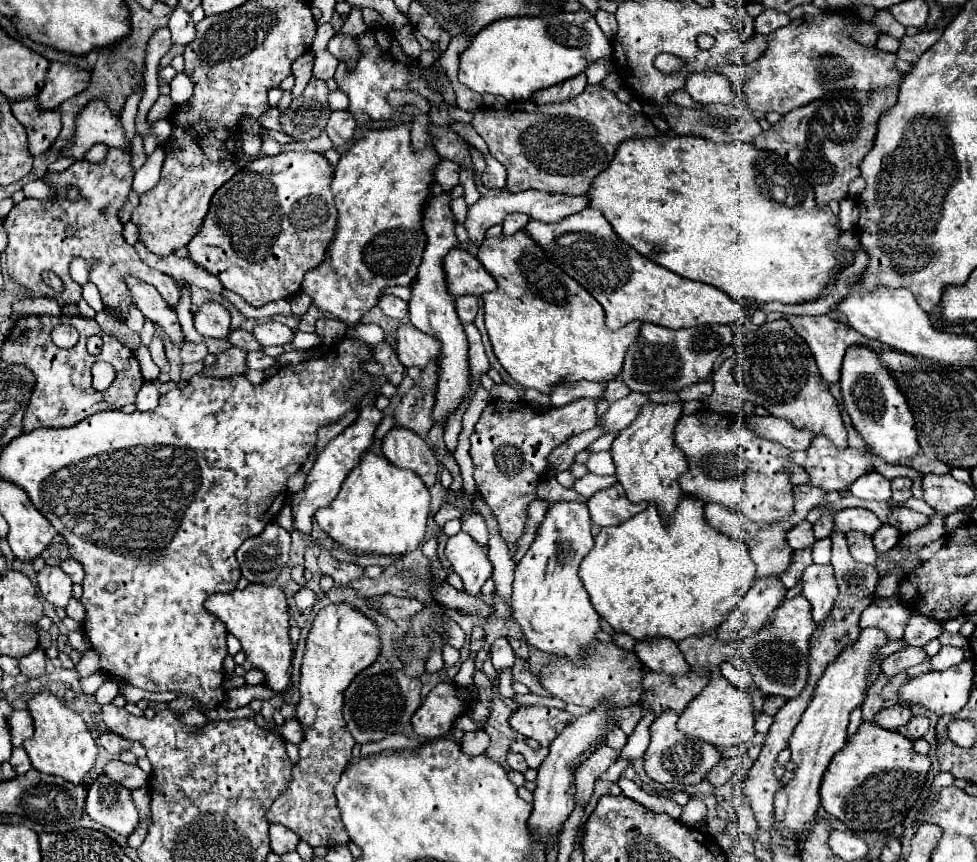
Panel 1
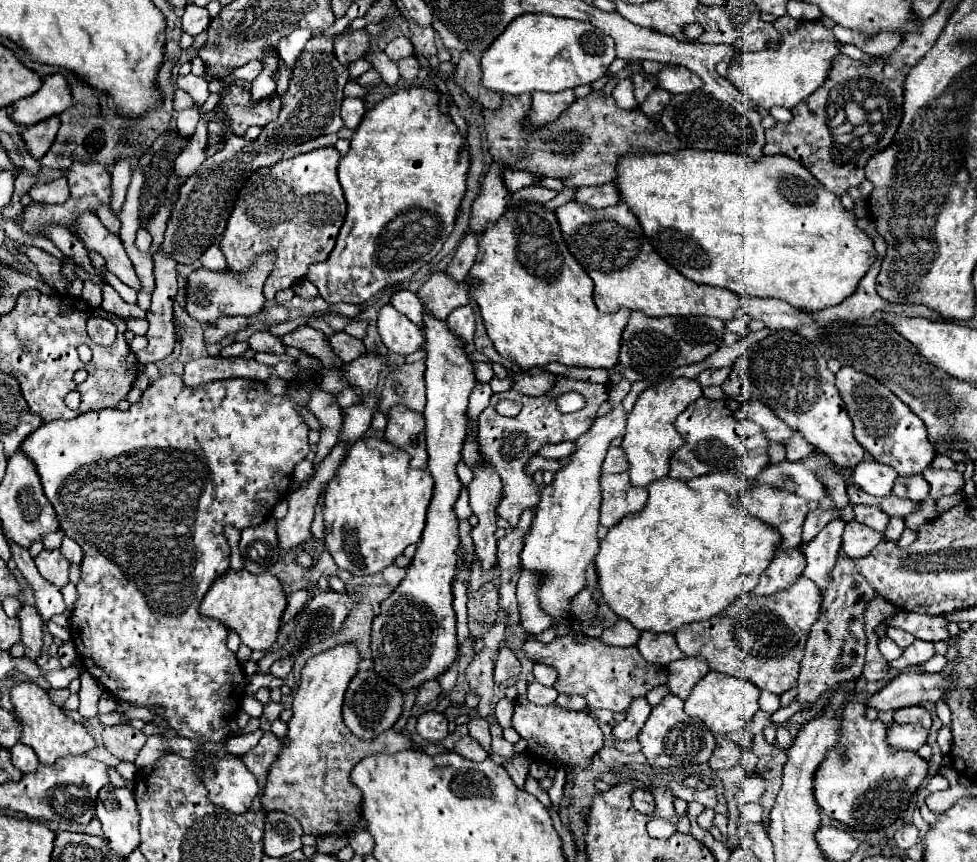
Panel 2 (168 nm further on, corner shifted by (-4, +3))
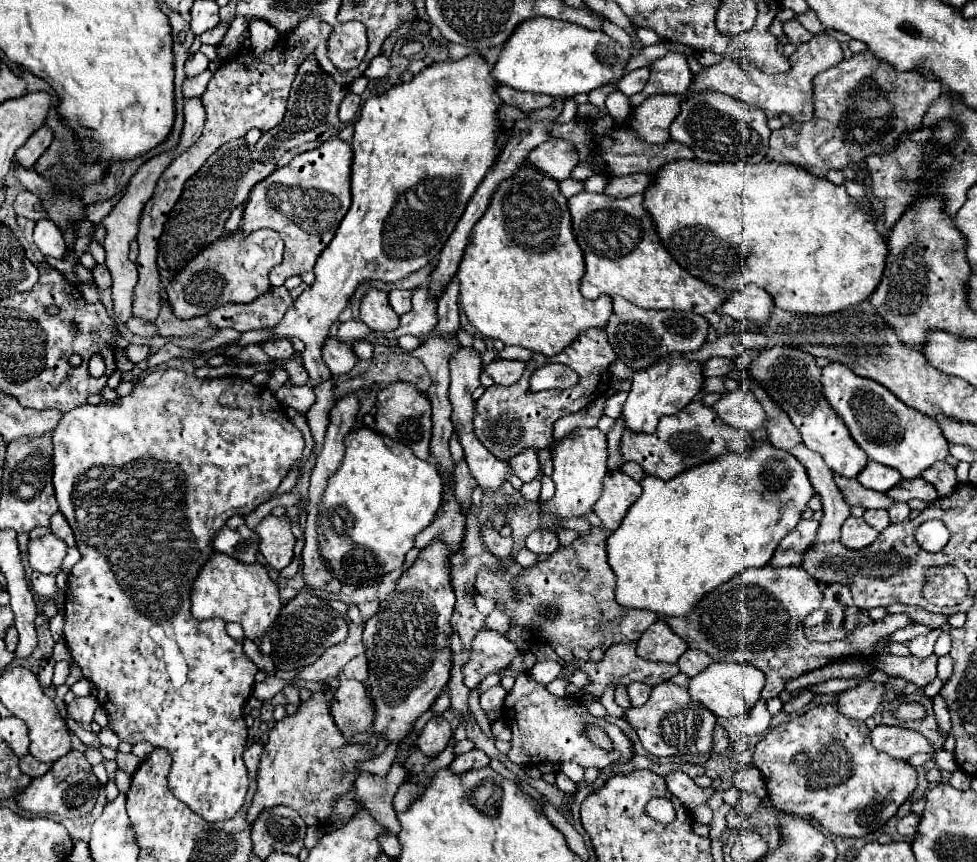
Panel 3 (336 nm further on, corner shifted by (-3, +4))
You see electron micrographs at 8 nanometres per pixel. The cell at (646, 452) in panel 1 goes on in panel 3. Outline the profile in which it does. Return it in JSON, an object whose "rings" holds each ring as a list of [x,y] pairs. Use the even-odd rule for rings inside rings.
{"rings":[[[671,355],[669,363],[657,363],[645,371],[635,373],[629,397],[623,405],[627,429],[631,429],[633,433],[655,433],[659,419],[665,415],[675,415],[687,403],[691,403],[693,397],[699,393],[701,385],[703,385],[701,363],[691,363],[681,355]]]}

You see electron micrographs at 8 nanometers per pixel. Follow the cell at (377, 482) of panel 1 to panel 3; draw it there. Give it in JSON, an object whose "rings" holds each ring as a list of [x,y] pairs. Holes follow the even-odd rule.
{"rings":[[[369,427],[351,431],[345,439],[345,459],[329,477],[317,517],[321,549],[325,559],[331,563],[335,577],[343,583],[373,585],[385,573],[399,569],[405,561],[405,553],[413,549],[413,537],[435,519],[435,513],[441,505],[441,493],[443,483],[433,463],[417,459],[403,443],[395,443],[393,439],[379,435]]]}

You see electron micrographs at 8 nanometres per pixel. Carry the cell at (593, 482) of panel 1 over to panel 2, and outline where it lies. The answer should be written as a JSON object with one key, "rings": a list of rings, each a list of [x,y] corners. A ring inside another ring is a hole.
{"rings":[[[610,446],[606,460],[602,464],[602,472],[604,474],[618,474],[618,472],[626,472],[628,470],[628,460],[624,458],[624,450],[620,450],[618,446]]]}

